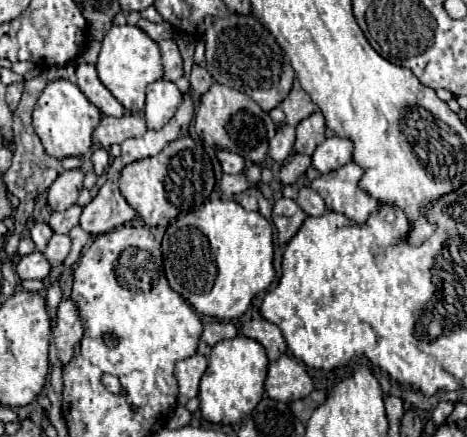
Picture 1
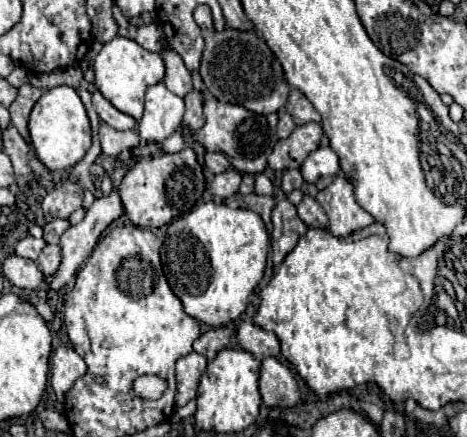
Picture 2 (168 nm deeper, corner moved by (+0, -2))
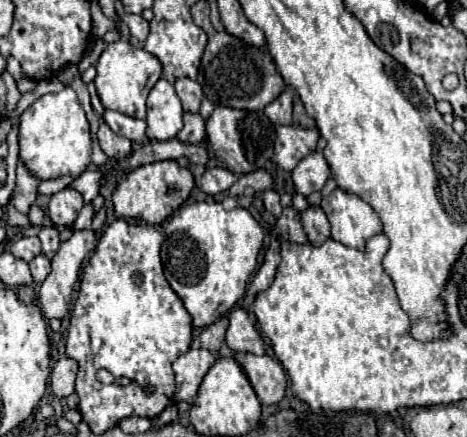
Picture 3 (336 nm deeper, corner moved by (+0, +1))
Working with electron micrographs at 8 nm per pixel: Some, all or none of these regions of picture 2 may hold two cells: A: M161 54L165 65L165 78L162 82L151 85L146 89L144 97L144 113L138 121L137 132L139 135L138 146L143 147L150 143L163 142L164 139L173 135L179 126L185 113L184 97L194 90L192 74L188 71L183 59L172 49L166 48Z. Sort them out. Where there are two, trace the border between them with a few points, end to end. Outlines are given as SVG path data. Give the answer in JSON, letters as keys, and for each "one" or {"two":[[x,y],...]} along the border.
{"A":{"two":[[161,82],[172,92],[183,98]]}}

